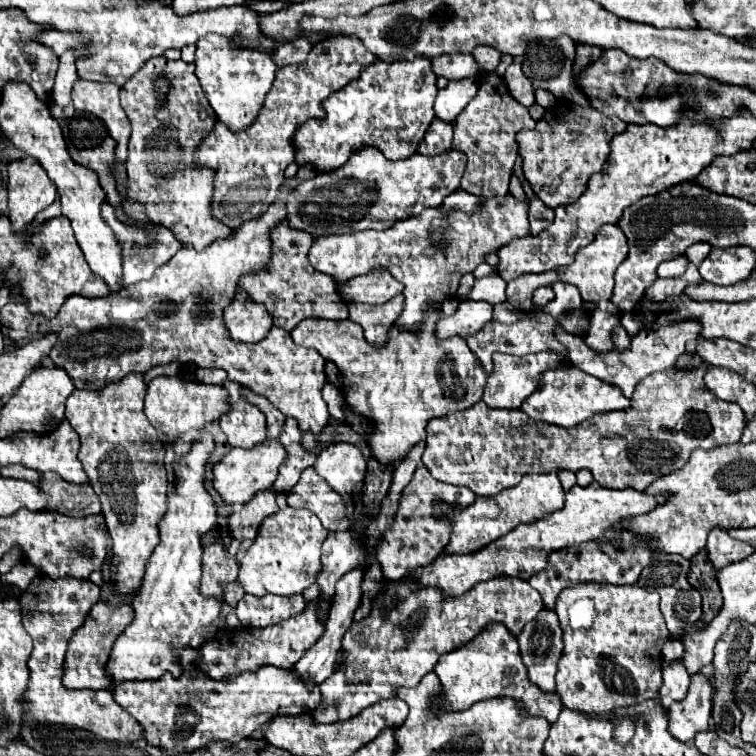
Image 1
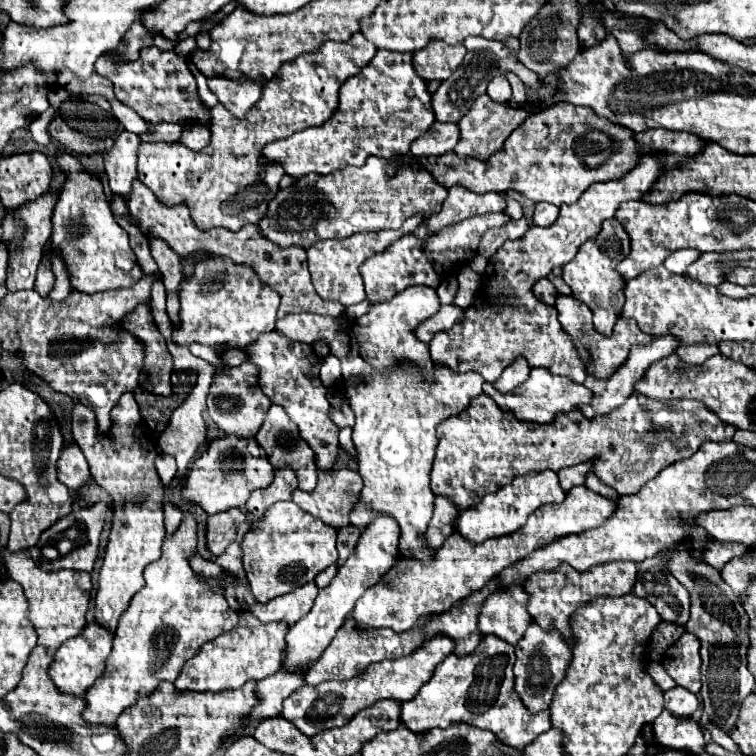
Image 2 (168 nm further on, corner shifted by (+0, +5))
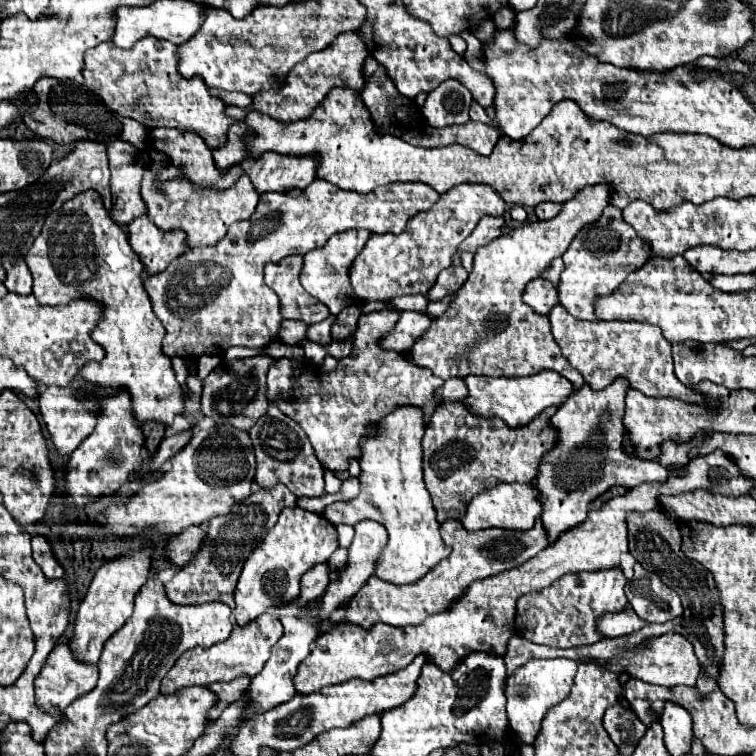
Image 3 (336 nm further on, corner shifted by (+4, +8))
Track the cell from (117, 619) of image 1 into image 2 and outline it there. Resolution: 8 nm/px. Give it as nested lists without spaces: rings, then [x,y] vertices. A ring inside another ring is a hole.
[[[86,624],[84,632],[68,642],[62,644],[62,648],[56,652],[54,662],[50,666],[50,678],[54,680],[56,688],[66,692],[66,694],[74,694],[74,696],[84,696],[86,690],[94,684],[94,680],[98,676],[102,676],[104,672],[104,662],[112,650],[112,632],[106,632],[106,628],[98,626],[98,624]]]

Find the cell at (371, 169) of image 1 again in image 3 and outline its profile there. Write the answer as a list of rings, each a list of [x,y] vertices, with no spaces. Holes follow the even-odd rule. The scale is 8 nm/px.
[[[314,179],[312,185],[304,189],[300,197],[290,197],[282,193],[264,193],[254,215],[246,221],[230,225],[226,237],[216,247],[196,247],[188,249],[184,255],[176,257],[166,271],[148,277],[144,281],[144,289],[152,301],[154,313],[166,329],[166,337],[162,343],[162,351],[166,357],[202,357],[202,355],[220,355],[234,345],[242,347],[262,347],[270,343],[282,325],[280,301],[274,291],[264,283],[264,265],[270,261],[280,261],[288,255],[304,255],[310,249],[322,247],[328,237],[340,231],[348,231],[354,227],[368,229],[374,233],[402,233],[406,223],[420,211],[428,211],[436,201],[438,193],[424,183],[390,183],[378,187],[366,195],[348,190],[336,189],[332,195],[332,185]]]

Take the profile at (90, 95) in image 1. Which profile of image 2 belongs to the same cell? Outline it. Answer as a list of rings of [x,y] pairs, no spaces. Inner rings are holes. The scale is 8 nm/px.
[[[122,132],[116,138],[114,148],[104,152],[104,170],[110,180],[110,190],[114,194],[122,194],[124,198],[128,198],[132,180],[138,176],[136,172],[138,146],[140,146],[140,138],[136,134]]]

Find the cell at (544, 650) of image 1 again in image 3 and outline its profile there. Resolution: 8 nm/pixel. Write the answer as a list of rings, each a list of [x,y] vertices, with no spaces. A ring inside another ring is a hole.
[[[534,659],[534,661],[528,661],[526,665],[522,665],[520,669],[516,669],[514,675],[508,679],[506,713],[508,713],[510,729],[514,729],[516,739],[522,745],[534,743],[546,711],[570,695],[570,687],[574,683],[576,669],[578,669],[578,663],[570,661],[570,659],[548,659],[548,661]]]

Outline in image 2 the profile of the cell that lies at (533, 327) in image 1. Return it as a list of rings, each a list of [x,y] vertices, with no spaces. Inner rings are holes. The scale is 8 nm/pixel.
[[[664,128],[638,132],[634,134],[634,140],[638,146],[650,148],[650,152],[640,154],[638,164],[626,176],[592,184],[586,192],[582,192],[578,202],[560,206],[560,216],[552,226],[540,228],[532,224],[522,238],[508,240],[498,248],[496,256],[488,260],[480,294],[466,310],[464,322],[446,332],[438,332],[438,336],[430,342],[434,362],[448,364],[458,372],[478,372],[486,382],[494,382],[514,358],[524,356],[530,366],[542,366],[558,376],[584,382],[586,368],[582,368],[582,360],[578,360],[578,352],[574,352],[570,336],[562,332],[556,310],[534,298],[534,282],[546,278],[554,266],[568,264],[576,256],[578,248],[600,232],[600,224],[614,218],[614,212],[622,202],[642,200],[646,192],[654,188],[664,168],[674,168],[682,164],[682,160],[690,160],[690,156],[702,152],[702,144],[706,142],[690,132],[672,132]]]

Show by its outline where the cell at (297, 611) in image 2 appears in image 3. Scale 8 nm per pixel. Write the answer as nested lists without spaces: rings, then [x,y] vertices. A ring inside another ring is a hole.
[[[328,563],[314,565],[314,569],[310,569],[310,573],[306,573],[306,575],[302,577],[300,599],[294,601],[294,607],[298,607],[298,611],[302,611],[308,601],[318,599],[318,597],[326,591],[326,585],[328,585],[328,583],[330,583],[330,569],[328,569]]]

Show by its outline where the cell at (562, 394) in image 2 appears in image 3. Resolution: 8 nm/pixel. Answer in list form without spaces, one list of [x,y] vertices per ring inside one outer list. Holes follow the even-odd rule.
[[[540,371],[540,373],[528,375],[528,377],[498,377],[498,379],[496,377],[484,377],[484,375],[480,375],[480,377],[470,375],[464,381],[466,381],[466,387],[468,387],[466,401],[462,401],[466,405],[466,409],[470,409],[472,413],[476,413],[478,417],[498,417],[498,419],[502,419],[510,427],[528,425],[546,407],[550,407],[550,405],[562,405],[562,401],[566,401],[566,397],[572,393],[570,381],[566,381],[562,375],[558,375],[554,371]]]

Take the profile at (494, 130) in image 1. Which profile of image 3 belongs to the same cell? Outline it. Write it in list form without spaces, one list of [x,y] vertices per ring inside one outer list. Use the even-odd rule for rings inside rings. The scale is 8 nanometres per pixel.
[[[473,101],[469,110],[470,119],[474,121],[483,121],[499,129],[497,121],[495,119],[488,119],[488,115],[485,112],[486,110],[481,105],[476,105],[476,101]]]

